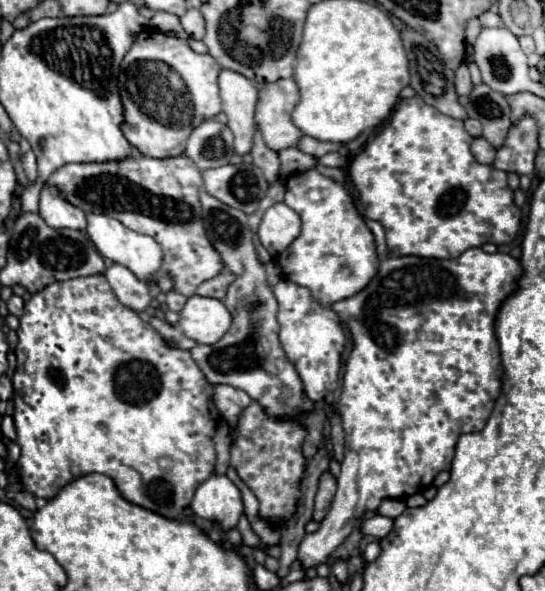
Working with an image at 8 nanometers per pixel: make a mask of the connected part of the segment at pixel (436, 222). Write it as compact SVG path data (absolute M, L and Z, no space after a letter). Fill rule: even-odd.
M416 95L412 99L400 99L384 129L350 163L350 179L360 191L364 217L382 223L390 253L454 259L466 249L482 247L484 243L508 245L516 239L520 231L520 209L506 183L506 173L478 163L470 151L472 139L464 129L464 121L450 119L434 111L434 107L426 107Z

